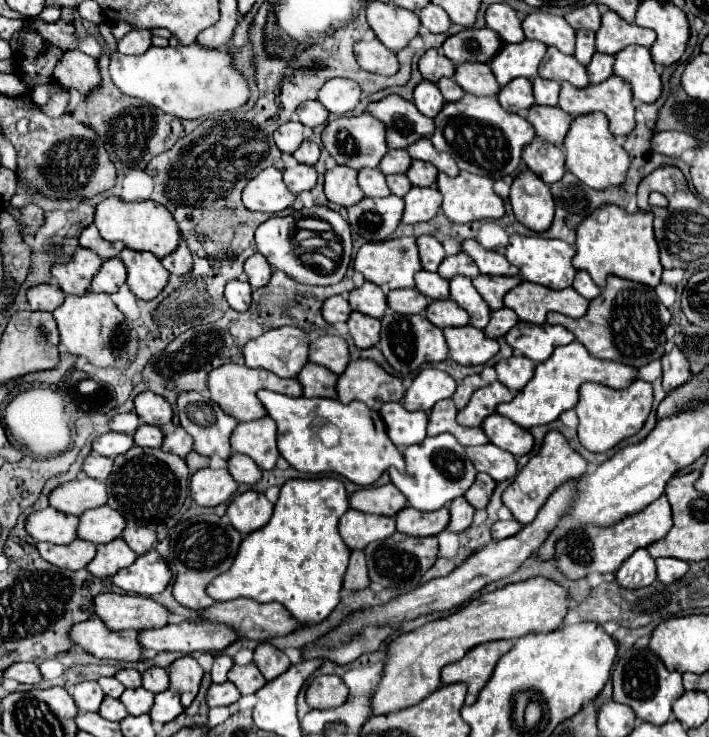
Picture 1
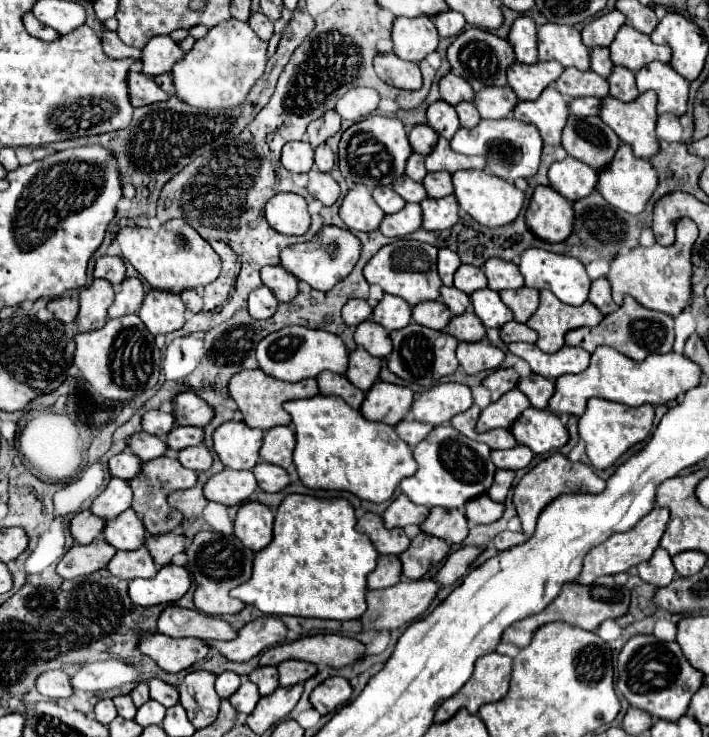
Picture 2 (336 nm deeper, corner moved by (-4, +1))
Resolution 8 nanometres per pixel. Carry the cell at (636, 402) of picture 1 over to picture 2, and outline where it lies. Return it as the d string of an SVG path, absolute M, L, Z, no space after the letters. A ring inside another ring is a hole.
M589 399L587 409L579 419L579 435L587 445L587 455L597 469L611 467L631 445L643 441L653 427L655 409L653 405L645 403L639 407L627 407L623 403L607 401L607 399Z

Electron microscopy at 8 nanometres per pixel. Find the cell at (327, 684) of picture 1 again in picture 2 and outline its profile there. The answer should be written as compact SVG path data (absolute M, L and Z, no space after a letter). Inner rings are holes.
M329 677L311 691L309 699L321 715L327 715L351 699L351 685L343 677Z

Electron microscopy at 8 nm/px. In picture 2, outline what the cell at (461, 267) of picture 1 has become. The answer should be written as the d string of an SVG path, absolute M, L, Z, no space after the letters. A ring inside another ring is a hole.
M461 265L455 273L455 287L461 291L467 291L467 295L471 295L473 291L487 287L487 277L481 267Z

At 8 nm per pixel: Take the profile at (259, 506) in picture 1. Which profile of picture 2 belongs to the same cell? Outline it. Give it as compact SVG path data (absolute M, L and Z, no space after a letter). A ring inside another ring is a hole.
M247 501L235 517L235 535L251 551L263 549L273 539L273 513L259 501Z

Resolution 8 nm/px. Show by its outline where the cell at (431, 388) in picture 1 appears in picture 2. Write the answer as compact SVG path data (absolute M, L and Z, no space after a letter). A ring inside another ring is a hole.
M441 383L423 391L411 405L415 421L441 425L473 405L471 389L463 383Z

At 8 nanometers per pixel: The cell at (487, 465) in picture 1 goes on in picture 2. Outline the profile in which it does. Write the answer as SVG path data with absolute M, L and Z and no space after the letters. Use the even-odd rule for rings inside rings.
M517 445L513 449L505 449L505 451L491 451L491 461L497 469L511 469L511 471L517 471L517 469L523 469L531 463L533 459L533 453L529 447L523 447L523 445Z

